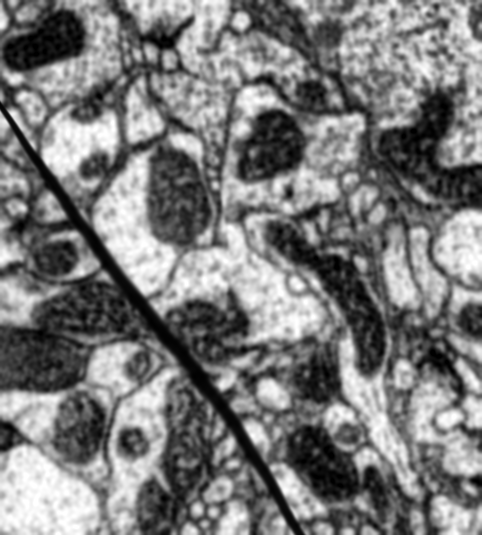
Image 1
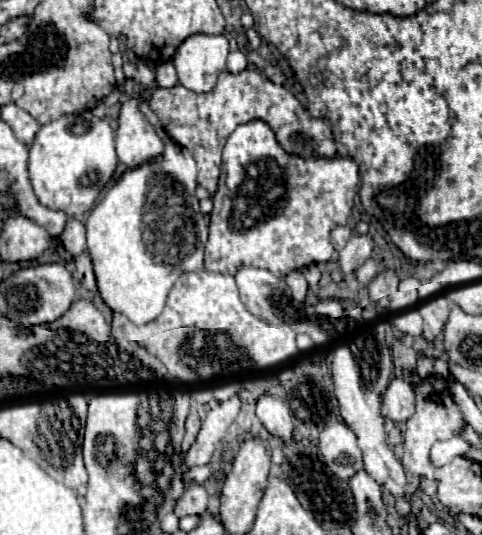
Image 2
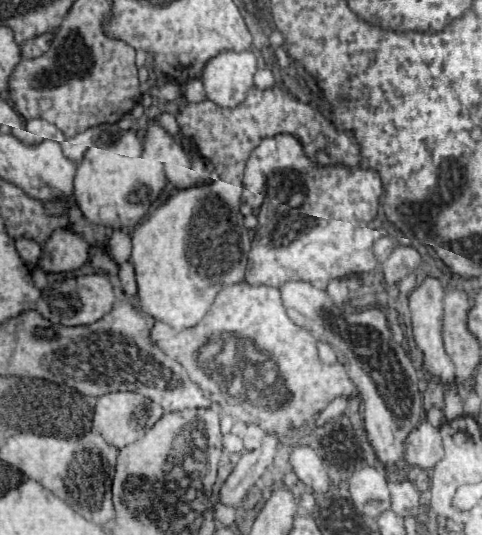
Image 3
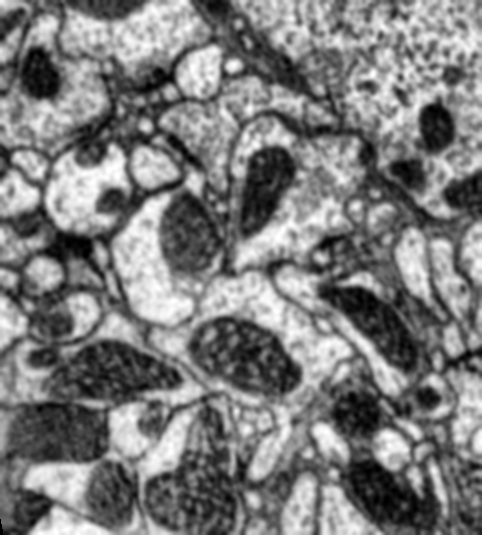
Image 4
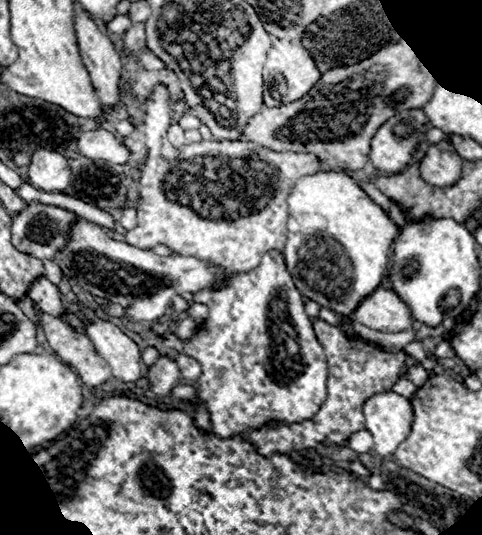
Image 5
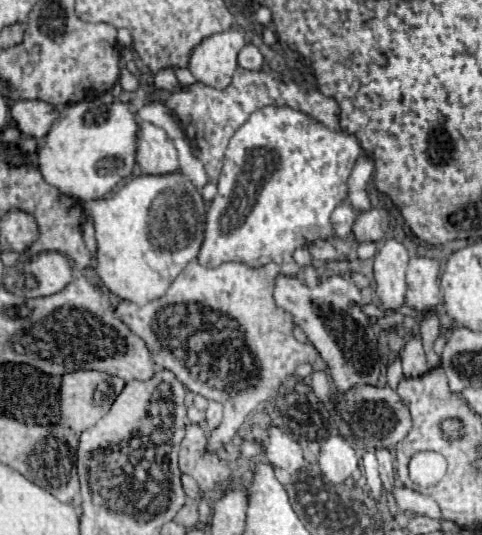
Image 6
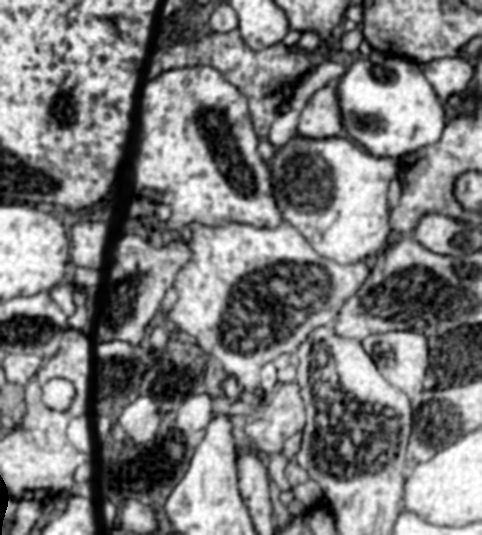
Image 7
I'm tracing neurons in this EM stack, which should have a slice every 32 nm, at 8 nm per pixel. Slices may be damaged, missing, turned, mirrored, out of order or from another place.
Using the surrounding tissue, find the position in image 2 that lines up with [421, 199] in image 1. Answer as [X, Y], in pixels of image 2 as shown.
[410, 254]

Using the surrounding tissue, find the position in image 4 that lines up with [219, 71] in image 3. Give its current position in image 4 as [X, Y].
[186, 67]

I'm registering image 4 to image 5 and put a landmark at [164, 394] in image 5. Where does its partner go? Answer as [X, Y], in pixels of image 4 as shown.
[389, 197]

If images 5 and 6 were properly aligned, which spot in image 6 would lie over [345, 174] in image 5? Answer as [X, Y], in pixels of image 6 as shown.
[102, 280]

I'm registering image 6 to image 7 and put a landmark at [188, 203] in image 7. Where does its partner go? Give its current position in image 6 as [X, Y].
[277, 245]

